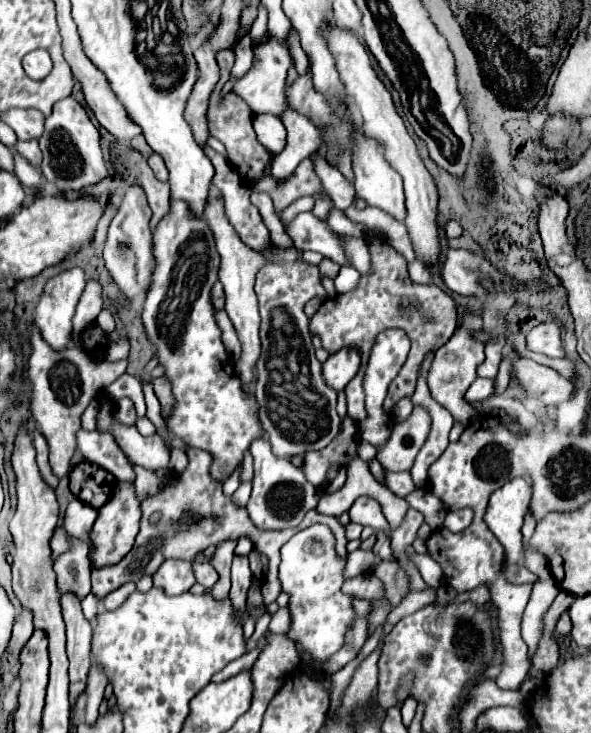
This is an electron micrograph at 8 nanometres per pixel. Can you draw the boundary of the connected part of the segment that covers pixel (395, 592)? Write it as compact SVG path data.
M382 561L374 569L374 575L378 579L382 579L382 583L386 587L386 597L390 599L392 607L396 607L402 601L402 597L410 591L410 581L408 581L408 577L398 561L394 561L394 563Z

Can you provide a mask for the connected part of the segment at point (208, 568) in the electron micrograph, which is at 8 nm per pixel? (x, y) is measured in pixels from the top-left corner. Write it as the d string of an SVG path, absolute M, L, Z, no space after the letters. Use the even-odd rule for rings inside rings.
M194 563L194 573L196 573L196 581L202 583L206 589L212 589L214 583L218 581L218 573L210 563Z

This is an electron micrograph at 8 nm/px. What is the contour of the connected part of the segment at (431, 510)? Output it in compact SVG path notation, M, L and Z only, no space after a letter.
M414 489L410 495L404 497L404 501L408 503L408 507L412 507L424 515L424 521L430 525L432 531L442 529L442 521L446 517L448 509L436 495L432 495L430 491L424 491L424 489Z

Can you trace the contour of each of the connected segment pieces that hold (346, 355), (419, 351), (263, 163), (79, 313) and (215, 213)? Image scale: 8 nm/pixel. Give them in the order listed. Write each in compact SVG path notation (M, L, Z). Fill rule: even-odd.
M348 349L330 355L322 363L324 381L334 391L342 391L348 385L348 381L358 373L358 369L360 369L360 353L358 351L348 351Z
M366 233L364 241L372 259L370 273L360 275L360 283L354 291L326 299L316 315L310 319L310 331L322 339L322 347L328 353L336 351L336 343L360 343L360 353L364 353L364 349L370 349L376 331L386 331L388 327L398 327L406 331L408 339L412 341L412 349L402 371L398 373L398 379L392 381L388 397L384 401L384 411L390 413L390 409L402 397L410 397L414 393L426 355L444 345L456 331L456 307L452 297L434 283L420 285L410 281L406 259L392 245L388 245L384 237Z
M224 49L224 51L218 53L216 59L218 59L218 65L220 65L220 81L216 83L214 93L210 97L210 107L208 107L208 117L206 117L208 119L208 129L218 141L224 143L228 159L236 167L242 183L252 187L252 183L256 179L260 179L262 175L268 175L268 167L272 165L274 155L264 145L258 143L256 133L252 129L252 113L250 113L248 105L244 103L244 99L240 99L236 93L228 93L228 95L222 97L222 87L230 79L230 69L234 65L234 51ZM236 113L240 113L240 115L236 115Z
M88 279L86 289L76 305L76 313L72 317L72 329L82 333L88 323L94 323L98 313L102 311L102 285L94 279Z
M210 199L208 207L204 211L204 219L208 219L210 229L214 233L216 249L220 255L220 269L218 269L218 281L224 285L224 295L226 295L226 313L238 333L238 339L242 343L242 355L236 363L238 377L242 383L248 383L250 387L256 383L256 363L260 357L260 337L258 337L258 327L260 327L260 315L258 315L258 301L254 295L254 277L264 265L264 259L260 253L244 245L236 233L236 229L230 225L224 213L224 201L222 199Z

